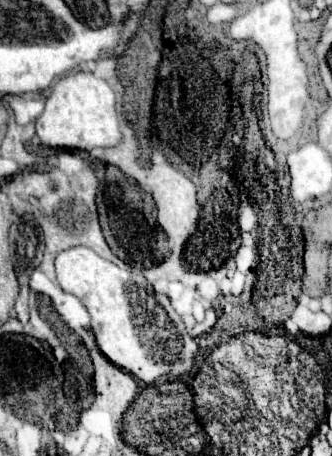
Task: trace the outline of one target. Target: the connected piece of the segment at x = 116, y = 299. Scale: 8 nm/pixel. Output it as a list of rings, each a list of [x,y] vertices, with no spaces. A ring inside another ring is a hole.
[[[85,246],[63,250],[55,258],[55,268],[57,280],[65,292],[57,288],[51,302],[55,304],[61,320],[71,328],[83,318],[83,324],[90,326],[95,334],[99,350],[105,352],[115,366],[131,372],[145,384],[153,384],[163,376],[177,380],[191,372],[199,346],[195,338],[189,336],[183,320],[171,308],[169,298],[155,294],[153,286],[147,284],[143,276],[117,268],[113,262],[103,260]]]

